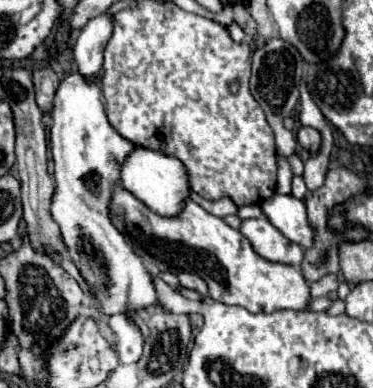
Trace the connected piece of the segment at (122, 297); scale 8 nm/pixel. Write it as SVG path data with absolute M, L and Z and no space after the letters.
M73 68L61 82L53 100L51 152L55 162L55 196L51 214L61 226L61 236L69 248L69 256L81 276L89 280L89 288L109 316L109 328L115 334L115 350L121 362L137 362L143 350L143 336L129 318L135 310L147 310L157 302L157 292L151 274L141 264L141 258L125 244L125 238L109 220L109 196L119 182L121 164L135 150L135 144L125 140L109 124L103 108L101 76L83 76Z

